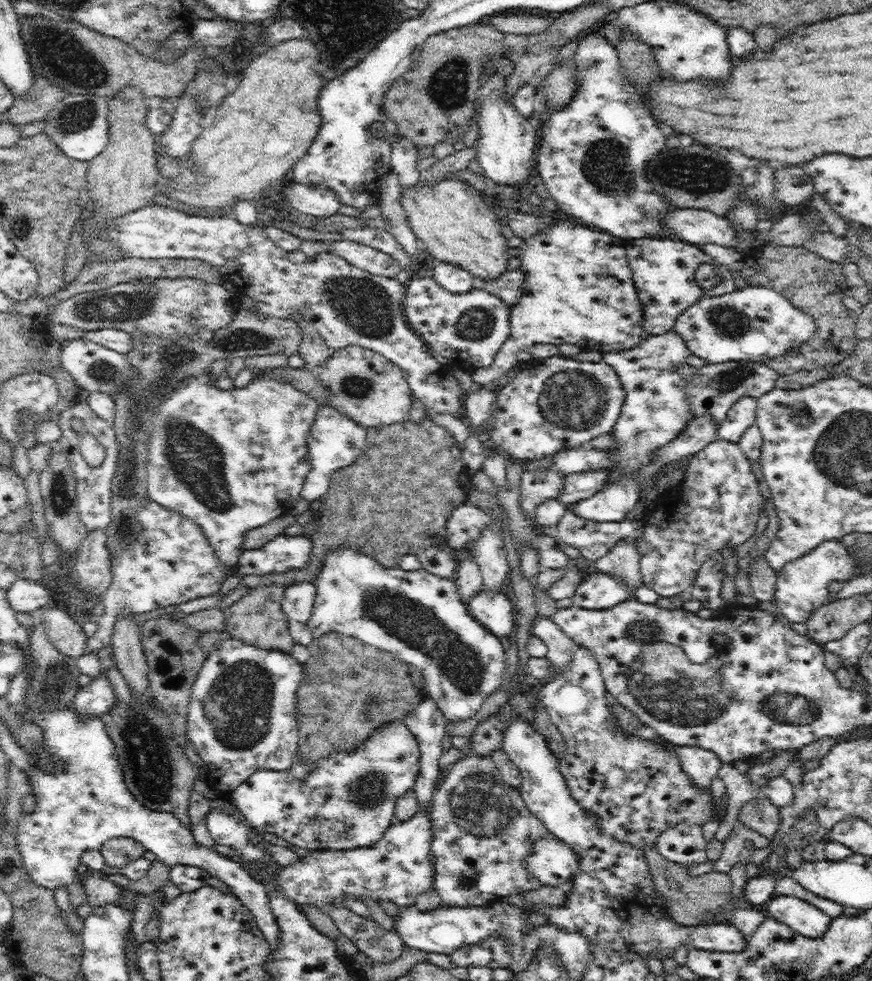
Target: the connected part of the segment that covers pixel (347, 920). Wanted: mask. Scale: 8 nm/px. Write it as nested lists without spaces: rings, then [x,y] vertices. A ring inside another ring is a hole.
[[[334,902],[326,909],[341,933],[373,961],[391,964],[406,948],[398,933],[384,929],[370,916],[360,916]]]

